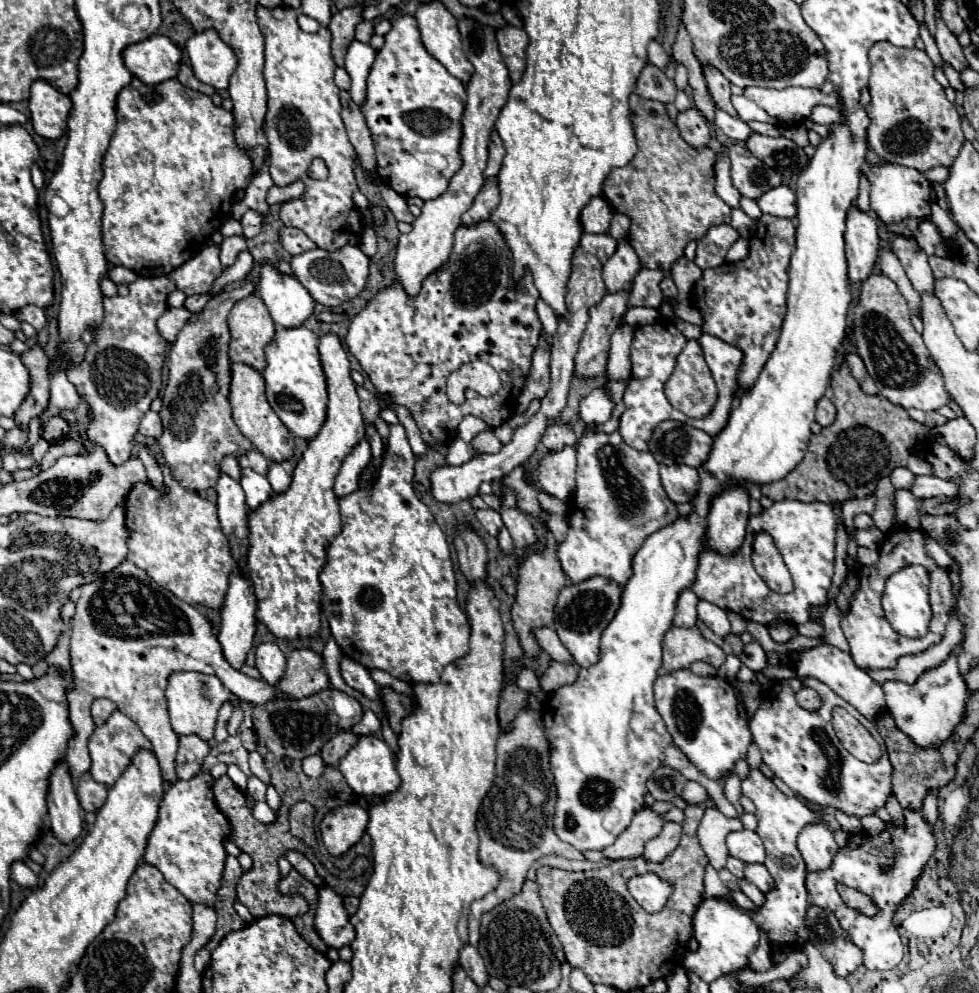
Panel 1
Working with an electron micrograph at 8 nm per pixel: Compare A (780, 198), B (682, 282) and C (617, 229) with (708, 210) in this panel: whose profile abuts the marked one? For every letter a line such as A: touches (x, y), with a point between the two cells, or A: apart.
A: apart
B: touches (675, 261)
C: touches (628, 217)

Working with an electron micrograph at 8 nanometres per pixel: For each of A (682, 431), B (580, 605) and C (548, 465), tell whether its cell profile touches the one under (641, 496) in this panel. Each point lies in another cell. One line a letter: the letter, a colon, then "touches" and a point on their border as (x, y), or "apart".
A: touches (654, 456)
B: touches (597, 575)
C: touches (576, 474)

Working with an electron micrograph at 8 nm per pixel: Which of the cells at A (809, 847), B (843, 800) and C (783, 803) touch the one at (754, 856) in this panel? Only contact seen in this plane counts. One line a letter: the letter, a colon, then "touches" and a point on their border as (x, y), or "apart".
A: apart
B: apart
C: touches (763, 846)

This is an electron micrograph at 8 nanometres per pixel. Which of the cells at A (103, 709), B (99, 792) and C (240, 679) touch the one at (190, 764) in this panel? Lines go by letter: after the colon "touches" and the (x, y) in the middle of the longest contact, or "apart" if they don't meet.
A: apart
B: apart
C: touches (174, 759)

